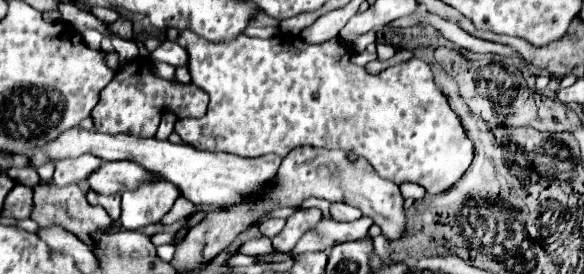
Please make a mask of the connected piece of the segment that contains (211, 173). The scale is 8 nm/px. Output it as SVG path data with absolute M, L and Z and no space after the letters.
M72 128L72 132L64 132L56 144L48 144L44 152L58 160L58 158L72 158L80 154L94 154L102 160L132 160L152 172L156 172L160 178L170 180L178 186L180 194L188 198L194 204L236 204L242 198L254 196L264 192L266 184L274 178L282 158L276 154L266 154L260 158L244 158L228 152L206 152L198 150L190 144L172 144L162 142L158 138L140 138L132 134L100 134L96 130L82 130Z

